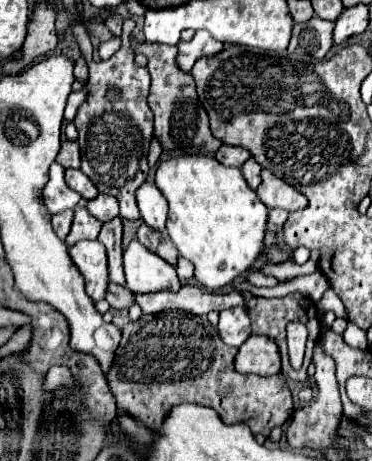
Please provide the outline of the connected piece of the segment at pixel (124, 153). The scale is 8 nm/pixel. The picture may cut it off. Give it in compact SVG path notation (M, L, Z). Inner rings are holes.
M129 17L123 21L121 49L107 61L89 63L89 95L87 101L79 107L75 125L79 131L81 145L81 171L95 183L101 193L115 195L119 199L121 217L137 219L139 207L135 203L135 191L145 183L147 151L153 137L153 113L147 105L149 95L149 73L147 67L133 63L133 51L129 35L135 27L135 21ZM107 87L119 87L121 99L111 103L105 99Z

